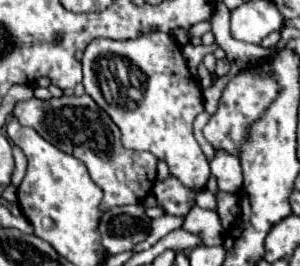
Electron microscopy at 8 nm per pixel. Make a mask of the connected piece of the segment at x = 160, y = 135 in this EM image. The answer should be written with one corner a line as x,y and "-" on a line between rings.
148,32
134,40
110,40
110,38
92,40
84,50
82,70
84,70
86,94
92,96
92,100
120,128
124,148
152,152
154,156
164,160
168,164
172,176
176,176
190,190
200,192
206,186
208,178
212,176
210,166
192,134
194,118
204,110
202,90
198,86
198,80
190,74
186,60
180,52
180,46
172,40
170,34

